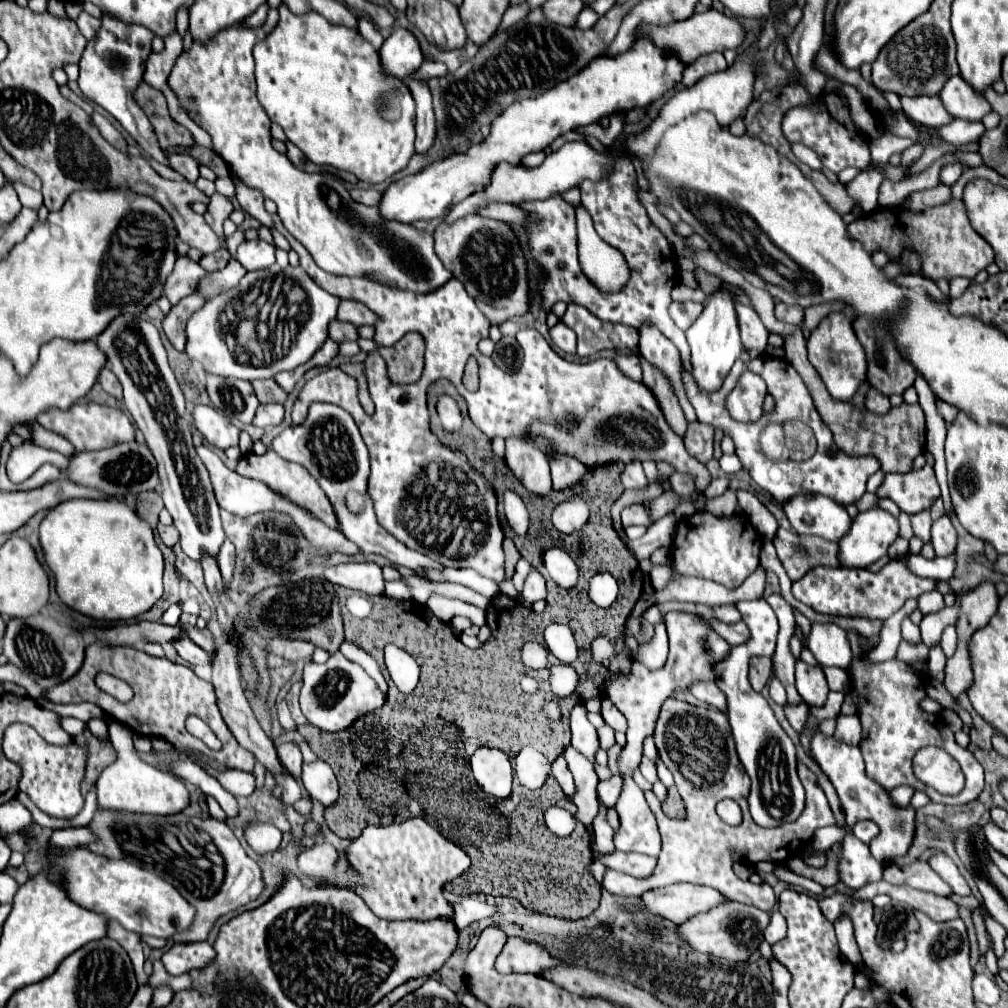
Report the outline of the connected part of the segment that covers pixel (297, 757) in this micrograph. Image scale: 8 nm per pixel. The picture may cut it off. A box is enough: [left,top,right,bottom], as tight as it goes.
[276,742,302,778]

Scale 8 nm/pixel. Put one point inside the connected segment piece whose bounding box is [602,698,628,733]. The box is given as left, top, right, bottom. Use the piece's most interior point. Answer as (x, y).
(609, 713)

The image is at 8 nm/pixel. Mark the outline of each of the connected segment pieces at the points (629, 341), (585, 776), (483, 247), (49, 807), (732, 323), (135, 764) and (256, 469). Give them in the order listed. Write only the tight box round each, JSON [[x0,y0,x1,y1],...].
[[562,304,639,356],[564,746,599,826],[434,216,530,326],[3,723,88,818],[686,288,742,392],[96,724,188,814],[236,448,338,528]]

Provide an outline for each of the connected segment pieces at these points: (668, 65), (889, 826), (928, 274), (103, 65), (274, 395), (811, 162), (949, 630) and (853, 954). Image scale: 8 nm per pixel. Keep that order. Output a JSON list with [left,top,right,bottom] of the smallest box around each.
[[378,40,682,224],[810,732,914,864],[848,200,994,282],[78,16,168,164],[252,378,288,404],[791,144,822,171],[940,626,958,658],[834,918,862,966]]

